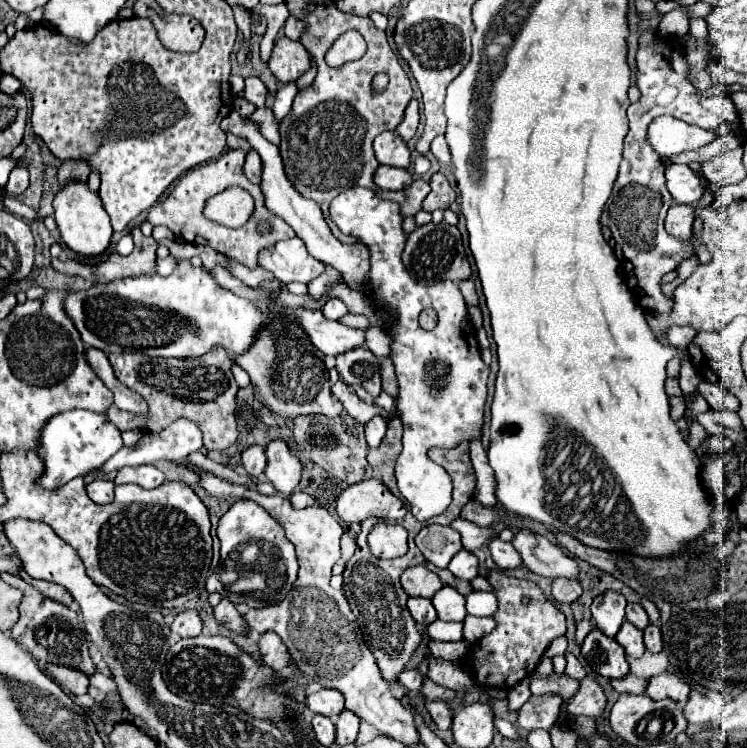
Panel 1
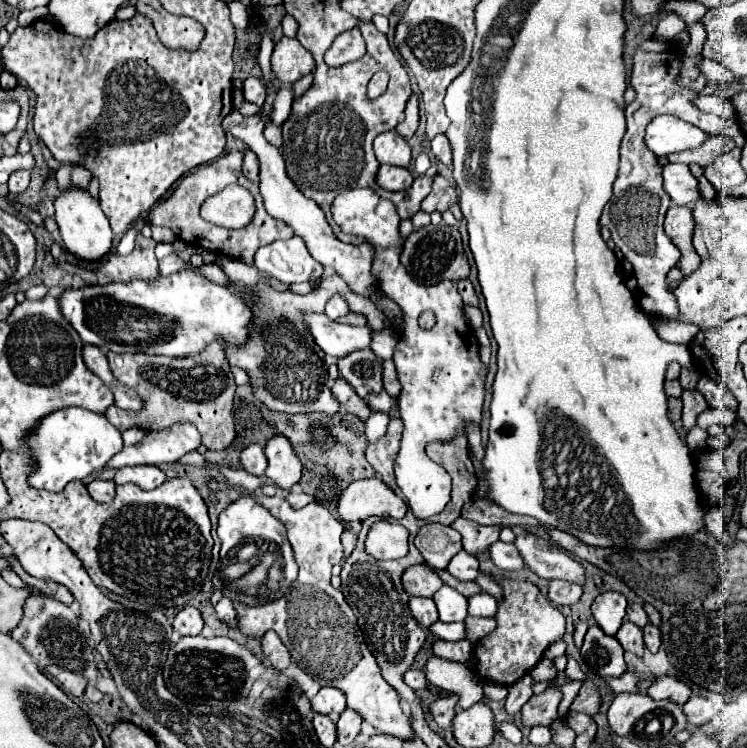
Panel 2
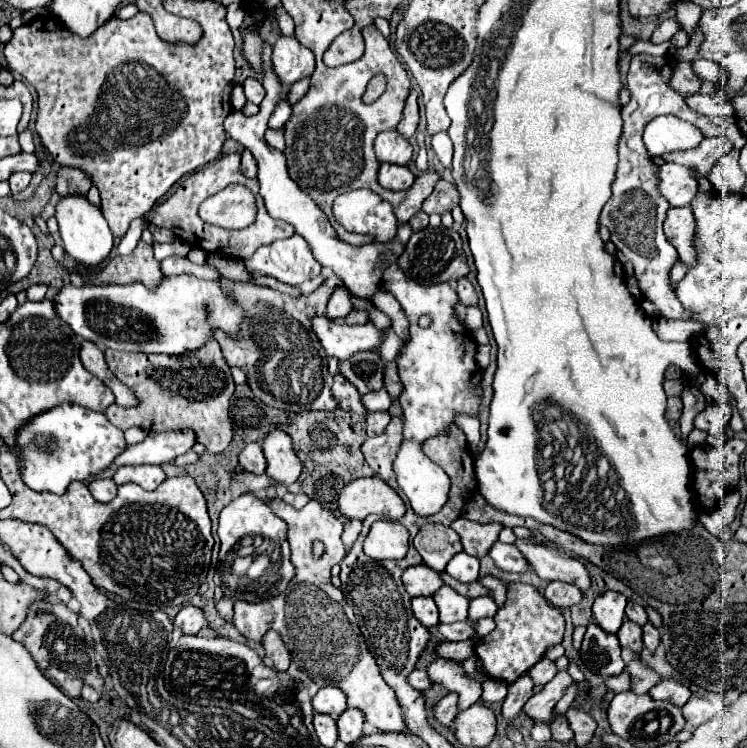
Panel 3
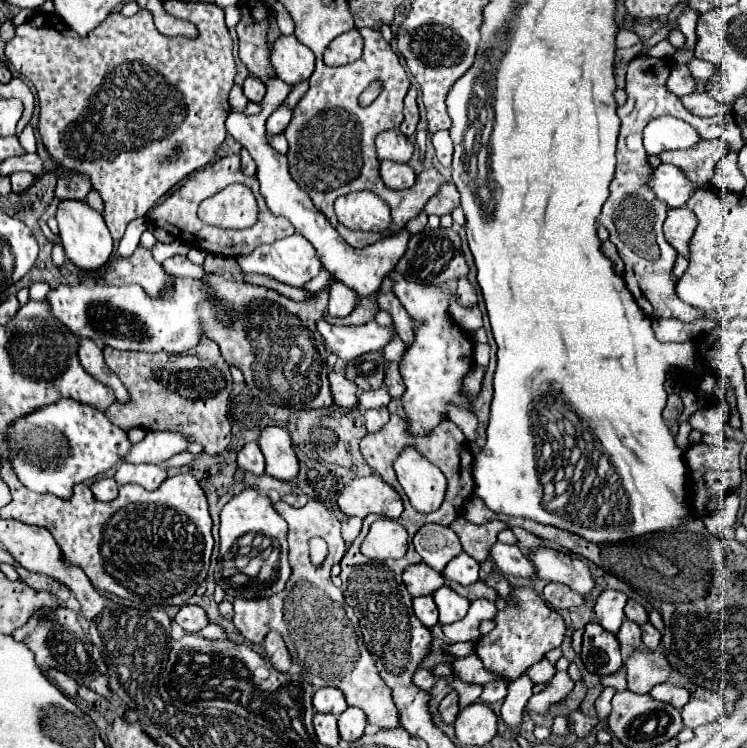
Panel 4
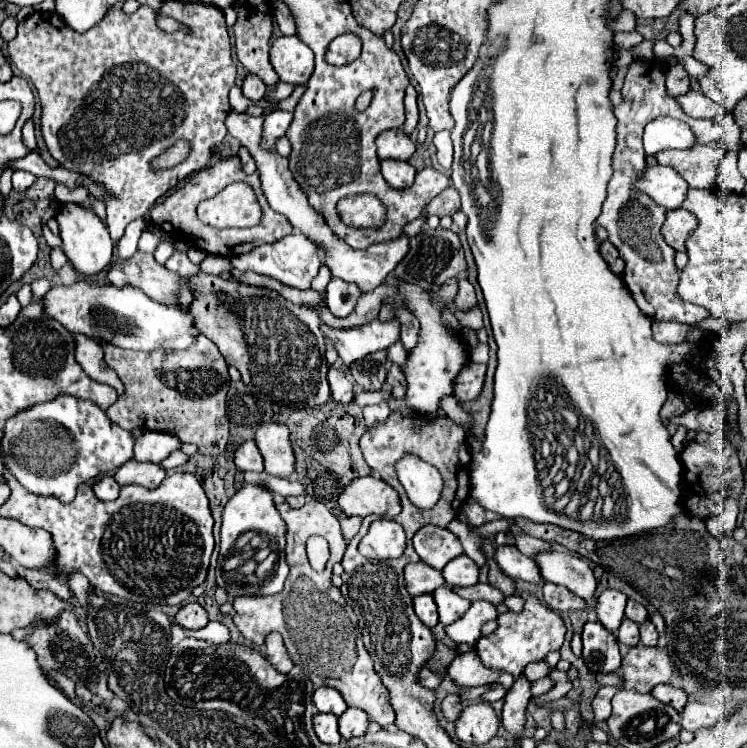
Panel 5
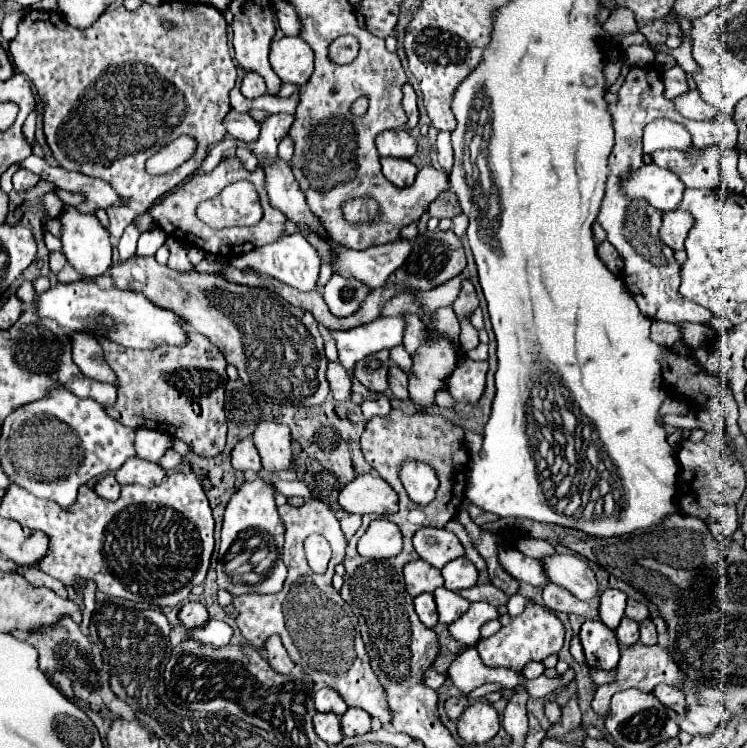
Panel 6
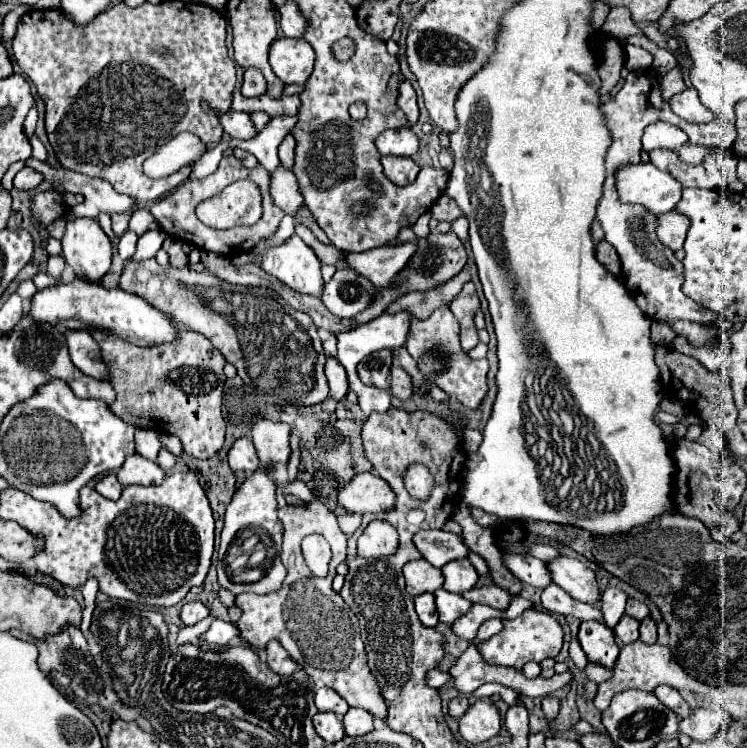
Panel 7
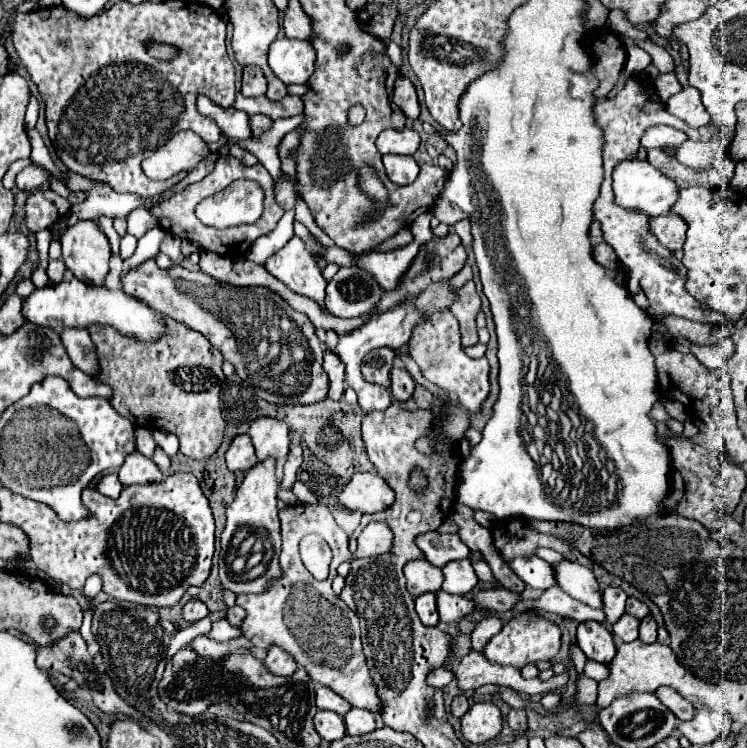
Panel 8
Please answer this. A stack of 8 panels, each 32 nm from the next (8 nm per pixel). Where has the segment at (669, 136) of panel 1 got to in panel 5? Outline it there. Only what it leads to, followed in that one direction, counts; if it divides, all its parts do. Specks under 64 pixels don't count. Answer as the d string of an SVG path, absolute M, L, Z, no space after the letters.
M660 116L646 124L644 128L644 150L646 154L656 154L670 148L692 148L696 144L696 136L690 126L682 120Z

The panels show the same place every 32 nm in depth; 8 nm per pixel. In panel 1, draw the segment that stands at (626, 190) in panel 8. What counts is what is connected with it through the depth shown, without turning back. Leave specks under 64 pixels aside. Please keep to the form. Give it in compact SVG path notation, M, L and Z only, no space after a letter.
M670 164L666 168L666 186L674 196L676 204L694 204L700 200L706 188L714 188L702 172L694 172L686 164Z

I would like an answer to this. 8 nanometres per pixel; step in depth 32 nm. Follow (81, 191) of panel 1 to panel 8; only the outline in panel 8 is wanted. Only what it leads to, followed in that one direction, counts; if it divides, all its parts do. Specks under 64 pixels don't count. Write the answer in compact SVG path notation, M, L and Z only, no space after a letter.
M80 220L66 228L62 242L62 258L74 276L86 284L102 286L112 256L106 234L94 220Z

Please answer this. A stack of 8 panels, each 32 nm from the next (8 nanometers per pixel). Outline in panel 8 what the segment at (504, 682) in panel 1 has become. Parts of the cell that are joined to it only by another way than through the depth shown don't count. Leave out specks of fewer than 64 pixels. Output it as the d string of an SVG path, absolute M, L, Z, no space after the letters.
M524 612L524 614L508 620L504 624L504 628L482 648L482 654L492 664L514 666L520 670L522 666L526 666L530 662L554 658L560 650L560 638L562 638L562 632L552 620L540 616L538 612Z

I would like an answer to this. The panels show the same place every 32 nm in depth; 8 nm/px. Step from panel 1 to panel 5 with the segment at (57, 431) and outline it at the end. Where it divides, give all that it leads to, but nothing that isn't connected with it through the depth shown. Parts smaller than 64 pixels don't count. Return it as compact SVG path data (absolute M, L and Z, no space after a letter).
M58 396L48 404L36 404L36 408L20 412L20 416L8 420L2 438L4 464L16 476L16 480L30 492L38 496L56 496L60 502L72 500L72 496L76 496L78 484L124 464L132 456L132 446L134 440L128 430L120 428L118 424L112 424L108 416L100 408L96 408L96 404L86 400L76 400L74 396Z

